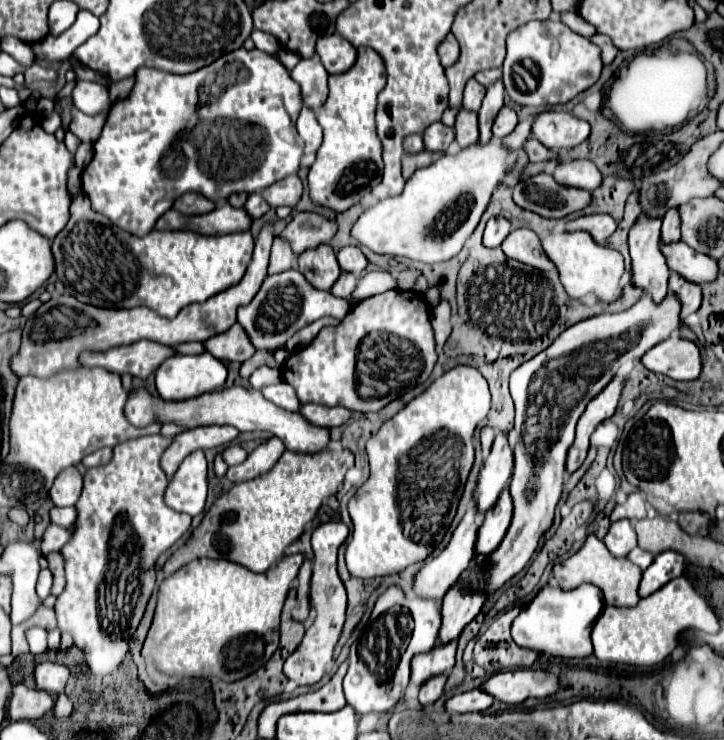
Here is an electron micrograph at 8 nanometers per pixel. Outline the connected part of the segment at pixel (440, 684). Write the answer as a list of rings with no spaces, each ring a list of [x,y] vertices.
[[[436,676],[436,678],[430,678],[428,682],[424,682],[422,688],[420,688],[420,698],[418,698],[420,704],[424,708],[432,706],[440,698],[440,694],[444,690],[444,684],[446,684],[446,676]]]

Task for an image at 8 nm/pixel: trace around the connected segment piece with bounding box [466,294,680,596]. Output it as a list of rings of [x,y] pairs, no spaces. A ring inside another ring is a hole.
[[[668,294],[660,306],[648,296],[642,296],[626,312],[598,314],[570,326],[552,342],[552,346],[510,374],[510,394],[516,404],[516,422],[508,438],[514,452],[514,474],[510,482],[514,514],[504,540],[486,558],[486,564],[468,572],[466,592],[492,596],[526,568],[538,548],[538,540],[554,522],[554,508],[560,502],[564,488],[566,452],[574,442],[576,422],[588,402],[616,376],[622,362],[642,358],[654,344],[670,338],[678,328],[680,302],[676,296]]]

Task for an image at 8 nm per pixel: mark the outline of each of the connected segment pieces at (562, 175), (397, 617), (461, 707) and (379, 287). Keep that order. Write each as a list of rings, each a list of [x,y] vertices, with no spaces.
[[[574,160],[574,162],[560,162],[554,170],[554,178],[564,186],[574,186],[582,190],[596,190],[600,188],[604,176],[590,160]]]
[[[386,592],[378,598],[376,612],[370,616],[366,630],[350,648],[350,668],[344,676],[344,694],[356,714],[392,710],[406,692],[412,658],[416,654],[430,652],[438,640],[438,602],[392,594],[394,592]]]
[[[470,690],[458,696],[452,696],[446,702],[448,712],[484,712],[494,704],[494,696],[488,696],[488,692],[482,690]]]
[[[376,270],[376,272],[368,272],[360,278],[352,296],[358,298],[358,300],[364,300],[364,298],[370,298],[370,296],[388,292],[388,290],[398,290],[396,278],[386,270]]]

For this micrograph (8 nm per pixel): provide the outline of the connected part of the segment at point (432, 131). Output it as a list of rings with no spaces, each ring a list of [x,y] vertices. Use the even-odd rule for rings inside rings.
[[[442,122],[428,126],[424,132],[424,146],[430,152],[446,152],[452,142],[454,142],[454,128],[444,126]]]

